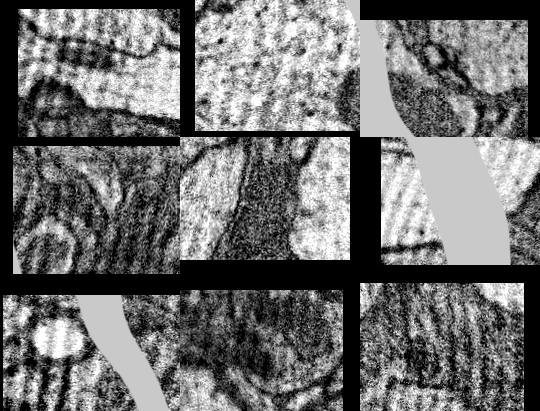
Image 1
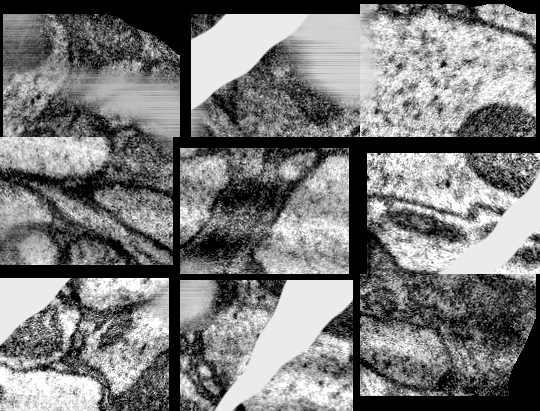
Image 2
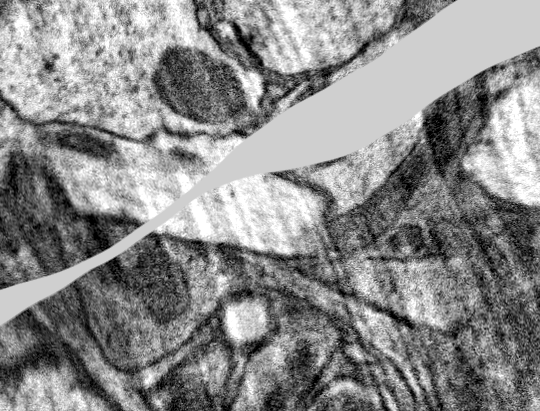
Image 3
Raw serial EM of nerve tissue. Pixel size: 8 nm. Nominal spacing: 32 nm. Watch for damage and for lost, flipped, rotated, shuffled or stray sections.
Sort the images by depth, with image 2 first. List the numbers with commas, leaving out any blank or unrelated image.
2, 3, 1

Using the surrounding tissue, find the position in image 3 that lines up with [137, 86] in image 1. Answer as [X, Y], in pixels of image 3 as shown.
[136, 183]

